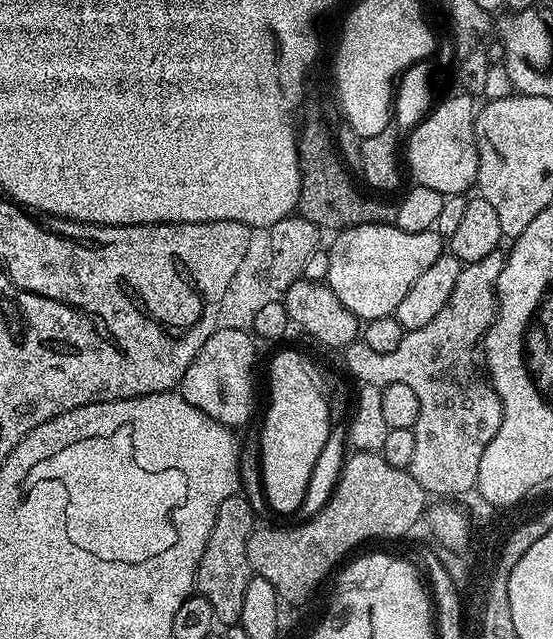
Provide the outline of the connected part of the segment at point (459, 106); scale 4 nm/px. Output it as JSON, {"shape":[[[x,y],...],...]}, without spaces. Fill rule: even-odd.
{"shape":[[[465,92],[457,93],[442,103],[439,101],[422,122],[409,131],[410,143],[404,146],[409,177],[411,174],[417,185],[432,188],[444,196],[466,194],[469,186],[471,189],[478,180],[478,144],[474,131],[476,102]]]}

